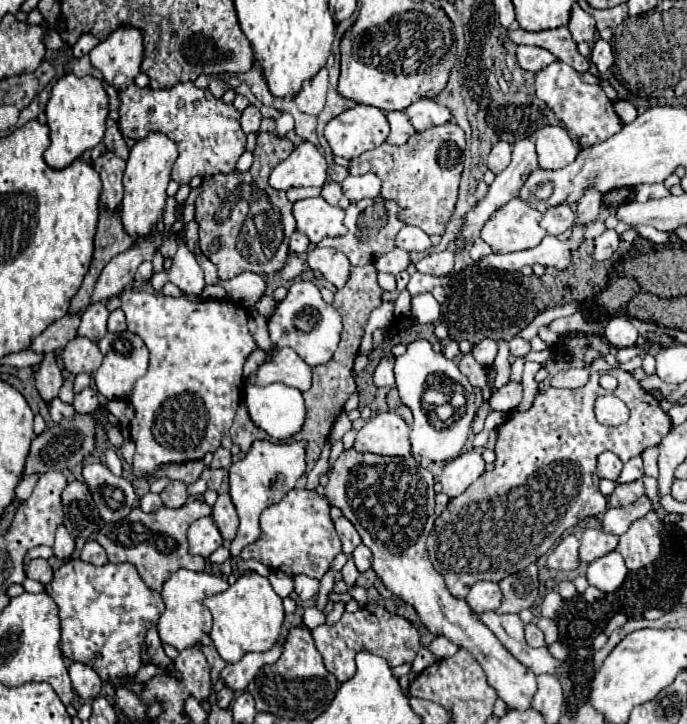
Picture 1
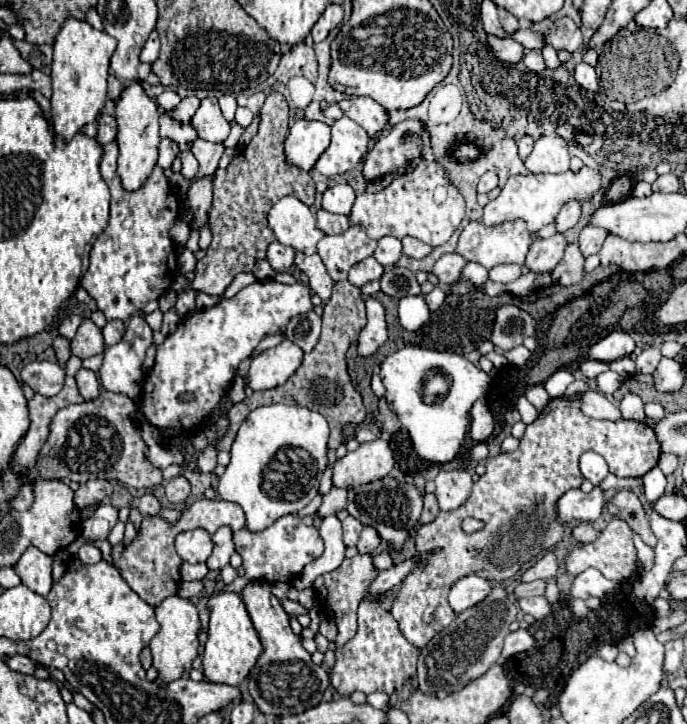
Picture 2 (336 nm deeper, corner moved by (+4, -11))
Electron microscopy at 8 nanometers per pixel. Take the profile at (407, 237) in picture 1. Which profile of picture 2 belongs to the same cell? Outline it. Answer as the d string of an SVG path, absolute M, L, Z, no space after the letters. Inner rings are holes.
M382 237L382 239L378 241L376 251L374 251L374 257L376 257L378 263L382 263L384 267L398 263L402 255L404 255L404 253L402 253L402 243L400 243L398 239L394 239L394 237Z

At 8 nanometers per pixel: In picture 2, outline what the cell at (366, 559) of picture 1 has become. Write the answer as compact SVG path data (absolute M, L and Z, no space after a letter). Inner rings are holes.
M372 527L362 529L356 549L358 549L360 555L374 555L380 549L380 539L378 539L378 535L374 535Z

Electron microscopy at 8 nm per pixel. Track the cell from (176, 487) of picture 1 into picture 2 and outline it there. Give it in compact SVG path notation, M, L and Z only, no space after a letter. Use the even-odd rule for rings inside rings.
M178 475L178 477L168 481L166 499L170 503L184 503L188 499L188 495L190 495L190 483L182 475Z

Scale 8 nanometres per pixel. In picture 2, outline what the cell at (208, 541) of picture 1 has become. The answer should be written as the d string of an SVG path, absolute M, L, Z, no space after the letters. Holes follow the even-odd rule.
M192 529L184 531L176 537L176 553L186 563L200 563L206 561L212 553L212 537L204 529Z

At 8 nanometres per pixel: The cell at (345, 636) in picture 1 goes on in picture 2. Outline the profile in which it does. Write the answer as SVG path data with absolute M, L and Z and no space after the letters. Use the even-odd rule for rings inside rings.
M362 601L358 607L358 633L344 647L336 649L336 663L330 673L332 687L340 695L352 695L354 691L366 695L384 691L392 695L392 691L400 689L416 673L418 653L420 649L402 635L398 621L378 601Z

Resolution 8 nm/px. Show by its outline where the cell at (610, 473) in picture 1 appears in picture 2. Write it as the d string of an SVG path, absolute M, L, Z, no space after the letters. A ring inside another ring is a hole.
M586 451L580 457L580 471L592 485L600 485L608 475L608 463L604 461L602 455L594 451Z

